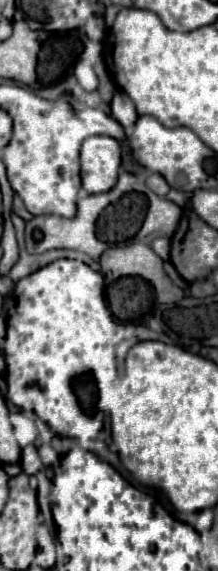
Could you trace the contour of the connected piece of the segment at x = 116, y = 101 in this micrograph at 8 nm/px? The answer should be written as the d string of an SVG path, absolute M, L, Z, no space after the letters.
M116 89L114 93L114 99L110 103L110 109L112 109L112 117L124 127L124 129L130 129L136 119L138 119L138 113L136 113L136 107L134 103L130 101L130 97L126 93L122 93L120 89Z

